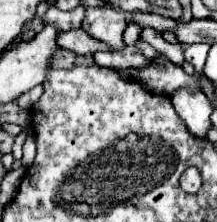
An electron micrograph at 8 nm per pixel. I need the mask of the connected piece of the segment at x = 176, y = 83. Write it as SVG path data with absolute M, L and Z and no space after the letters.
M162 55L154 57L146 67L140 67L138 75L140 75L140 81L150 91L166 93L166 95L172 95L172 91L176 91L178 87L182 87L186 83L192 83L196 87L200 85L196 81L196 77L188 77L180 65L174 65L170 59L162 57Z

